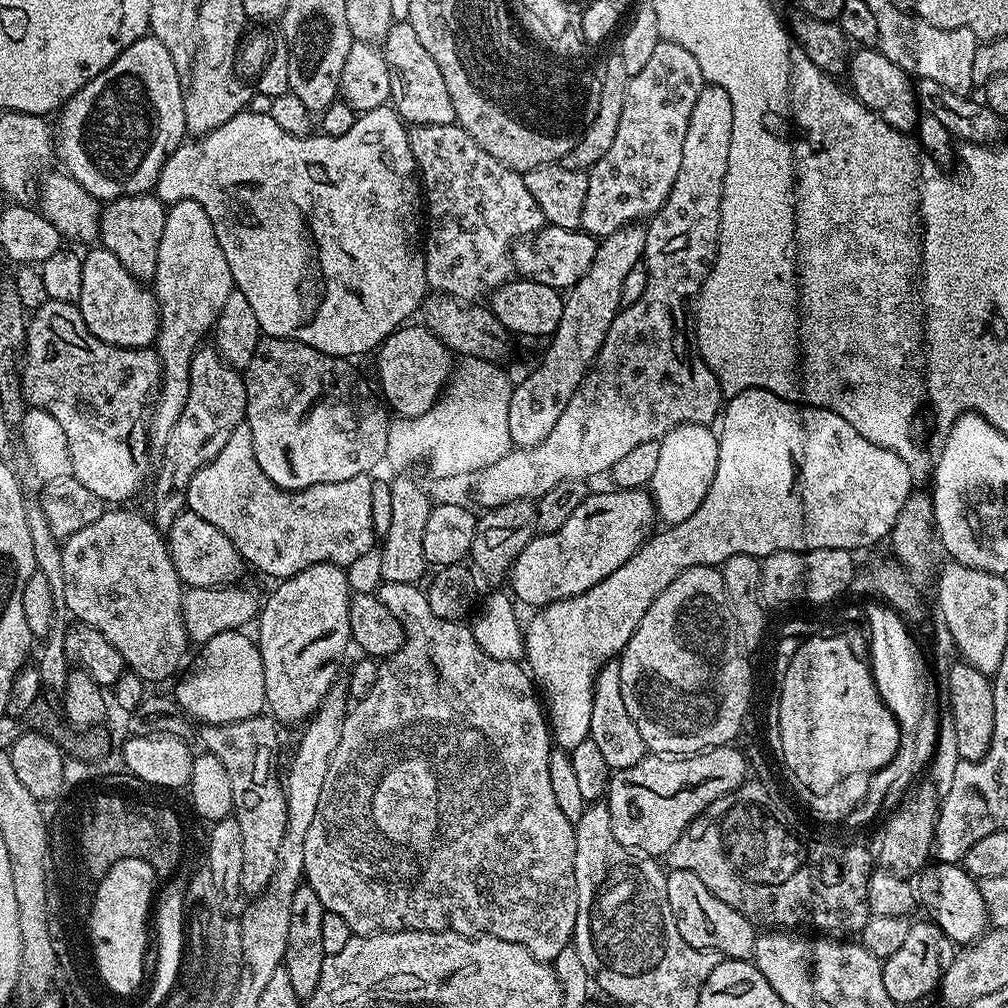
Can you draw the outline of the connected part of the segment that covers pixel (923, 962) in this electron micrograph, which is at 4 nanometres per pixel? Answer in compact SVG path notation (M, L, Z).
M931 922L913 923L910 935L905 939L904 944L888 959L883 961L884 973L882 982L886 986L886 994L897 1006L912 1004L923 996L928 996L937 991L940 987L940 979L946 974L946 970L952 964L954 945L938 925Z

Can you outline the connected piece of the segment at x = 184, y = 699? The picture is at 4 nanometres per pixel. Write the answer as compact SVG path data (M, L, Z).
M226 631L215 635L200 649L186 676L174 691L174 699L181 711L191 719L198 718L202 724L229 724L244 721L246 718L259 716L267 707L265 702L265 670L259 645L244 635L243 631Z

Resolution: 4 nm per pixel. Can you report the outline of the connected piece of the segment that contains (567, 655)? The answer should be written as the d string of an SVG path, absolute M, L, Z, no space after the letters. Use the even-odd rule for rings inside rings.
M751 388L750 390L742 390L737 396L727 397L718 417L719 424L718 470L714 470L714 482L710 482L710 490L706 494L702 506L698 506L698 510L694 510L694 514L690 514L690 518L686 518L686 522L665 527L663 529L665 532L657 531L649 536L644 545L625 564L618 566L618 570L614 570L614 574L602 578L602 582L598 582L581 596L543 605L537 611L540 613L523 629L523 659L528 660L527 671L533 681L542 689L542 700L546 705L546 719L550 725L550 735L555 747L570 750L574 746L578 746L578 742L589 739L590 714L594 710L592 687L596 681L598 670L603 664L615 661L619 657L626 646L626 642L630 642L638 622L642 622L642 614L646 614L646 610L650 610L654 598L658 598L658 594L662 594L662 590L666 590L666 586L670 586L670 582L674 582L674 578L678 578L678 574L682 574L688 568L697 568L698 566L722 566L727 560L734 558L734 554L750 554L757 558L763 558L775 552L809 552L810 550L826 550L827 548L847 548L849 550L868 548L871 544L878 543L883 536L885 539L891 533L899 511L902 510L908 496L914 491L914 477L910 466L906 466L906 462L898 454L894 454L894 450L874 446L874 442L862 438L862 434L858 434L858 430L854 430L854 426L850 426L850 422L846 422L846 418L842 418L839 414L834 414L825 408L814 408L811 404L787 400L770 390Z

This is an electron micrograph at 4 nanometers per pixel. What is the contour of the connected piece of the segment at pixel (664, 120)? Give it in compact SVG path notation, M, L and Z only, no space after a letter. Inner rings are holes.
M662 40L658 46L654 46L654 51L650 59L646 62L643 70L638 70L638 74L628 77L626 86L626 106L622 106L622 119L618 121L618 135L610 145L610 151L605 154L598 163L588 172L588 189L586 190L586 202L582 206L582 222L580 228L589 232L591 236L603 238L614 234L614 230L625 228L628 224L647 221L661 208L670 194L670 186L674 186L674 178L678 178L678 166L682 163L682 142L686 139L686 126L690 114L694 110L694 104L698 102L698 94L703 90L706 81L702 70L698 70L698 62L694 54L689 54L683 46L678 46L673 40Z

